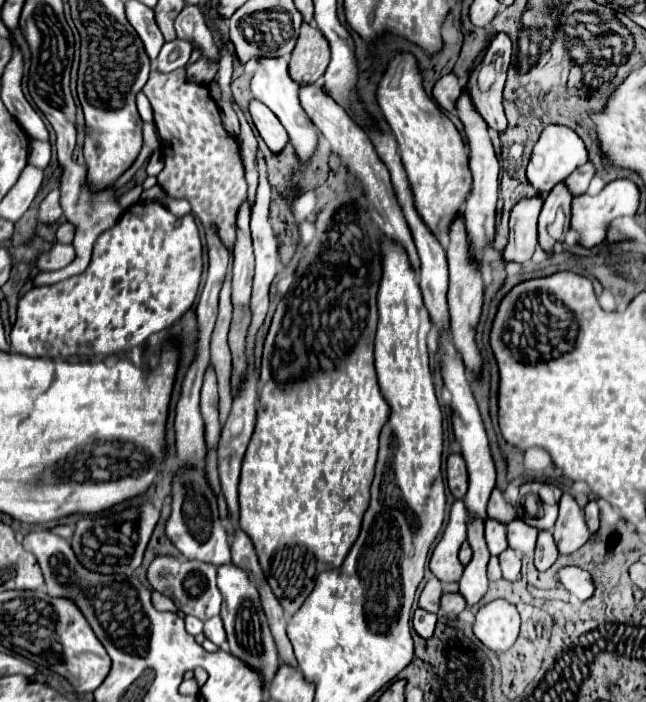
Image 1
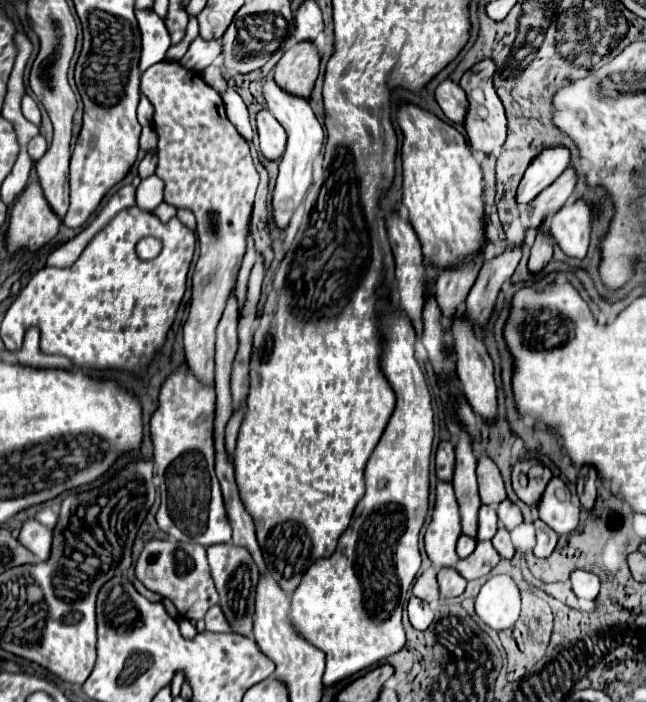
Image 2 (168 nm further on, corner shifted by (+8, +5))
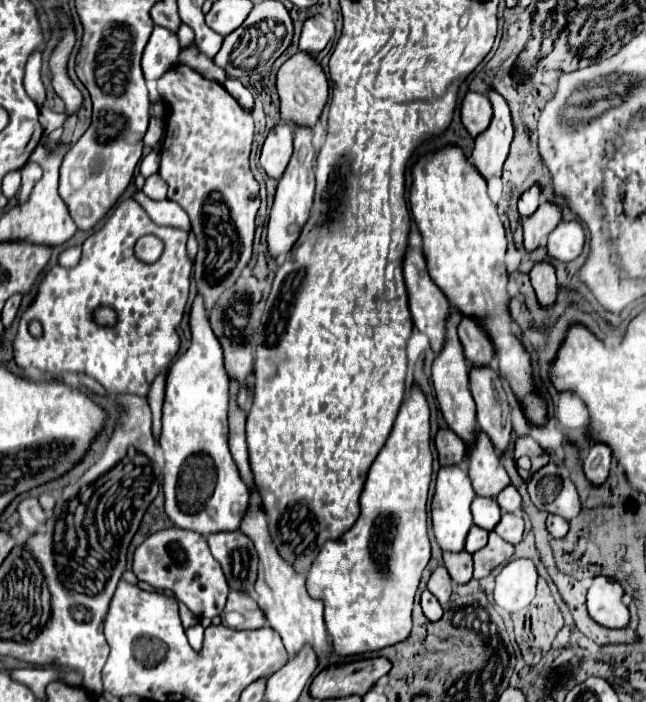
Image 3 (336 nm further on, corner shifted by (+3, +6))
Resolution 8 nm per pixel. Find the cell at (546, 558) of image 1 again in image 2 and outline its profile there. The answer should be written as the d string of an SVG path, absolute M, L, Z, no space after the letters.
M539 518L533 520L533 524L535 524L535 530L537 530L537 544L533 548L533 554L537 558L547 558L547 556L551 556L551 552L553 552L555 544L557 544L559 536L545 522L541 522Z

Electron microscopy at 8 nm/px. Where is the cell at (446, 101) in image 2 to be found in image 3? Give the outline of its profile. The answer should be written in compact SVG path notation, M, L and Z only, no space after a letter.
M470 91L462 101L460 115L468 133L472 137L478 137L478 133L482 133L482 129L486 129L492 121L492 105L486 95Z

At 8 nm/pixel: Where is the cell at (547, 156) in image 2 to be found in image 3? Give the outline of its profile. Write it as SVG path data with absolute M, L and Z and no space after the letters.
M534 185L534 187L528 189L528 191L520 197L520 201L518 201L518 213L520 213L520 217L522 217L522 219L530 217L530 215L538 209L538 205L540 205L540 187Z

